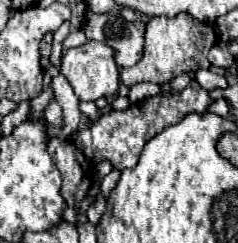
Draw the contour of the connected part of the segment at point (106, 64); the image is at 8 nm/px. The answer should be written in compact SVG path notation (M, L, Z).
M86 42L78 48L70 48L68 52L64 52L60 72L70 82L70 86L74 88L74 94L82 102L94 102L102 96L112 98L118 90L118 84L120 84L118 66L114 62L114 50L102 42Z

